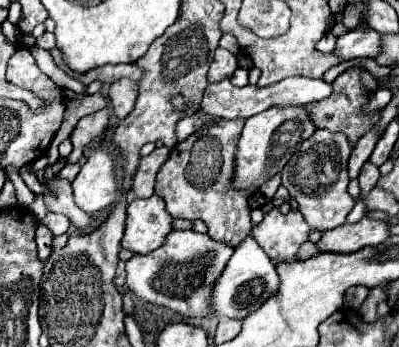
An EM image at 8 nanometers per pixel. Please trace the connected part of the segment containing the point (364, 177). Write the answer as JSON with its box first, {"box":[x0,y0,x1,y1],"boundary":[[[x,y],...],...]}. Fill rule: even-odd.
{"box":[359,163,379,197],"boundary":[[[365,163],[363,167],[361,167],[361,173],[359,173],[359,185],[361,185],[361,197],[365,197],[373,187],[375,187],[375,183],[377,183],[377,179],[379,179],[379,167],[373,167],[373,163]]]}

